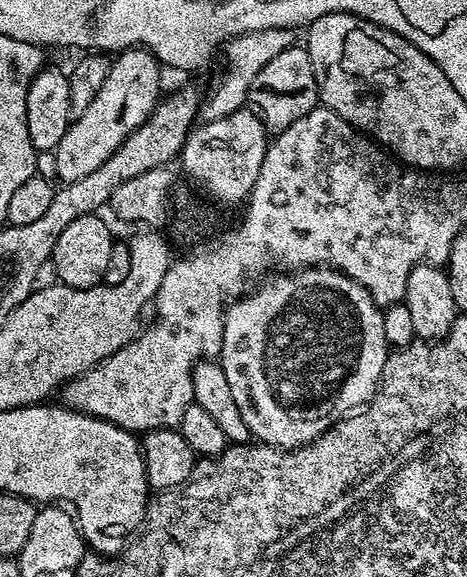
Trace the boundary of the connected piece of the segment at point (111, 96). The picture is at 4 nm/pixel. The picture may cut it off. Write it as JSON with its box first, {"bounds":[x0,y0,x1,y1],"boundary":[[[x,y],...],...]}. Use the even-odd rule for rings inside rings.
{"bounds":[52,49,160,184],"boundary":[[[127,49],[111,62],[110,72],[104,77],[96,97],[77,112],[64,137],[60,137],[60,145],[53,149],[52,171],[59,175],[63,184],[76,182],[100,169],[100,165],[104,165],[104,161],[108,161],[108,157],[112,157],[124,140],[150,116],[160,98],[158,70],[158,60],[145,49]]]}

